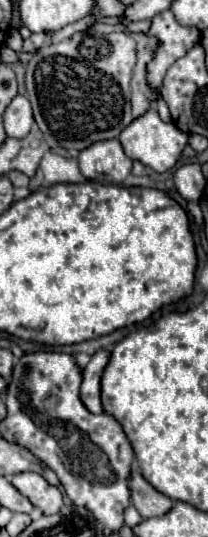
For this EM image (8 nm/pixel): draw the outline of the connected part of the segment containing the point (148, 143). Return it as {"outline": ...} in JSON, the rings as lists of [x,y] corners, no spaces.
{"outline":[[[150,109],[150,111],[146,111],[146,115],[134,119],[122,131],[122,135],[118,135],[118,141],[122,143],[122,149],[124,149],[124,153],[130,159],[138,159],[144,165],[152,167],[154,171],[162,173],[162,171],[166,171],[166,169],[170,169],[170,167],[176,165],[176,161],[178,161],[184,145],[188,143],[188,135],[182,133],[174,123],[164,123],[158,117],[158,111],[156,109]]]}

